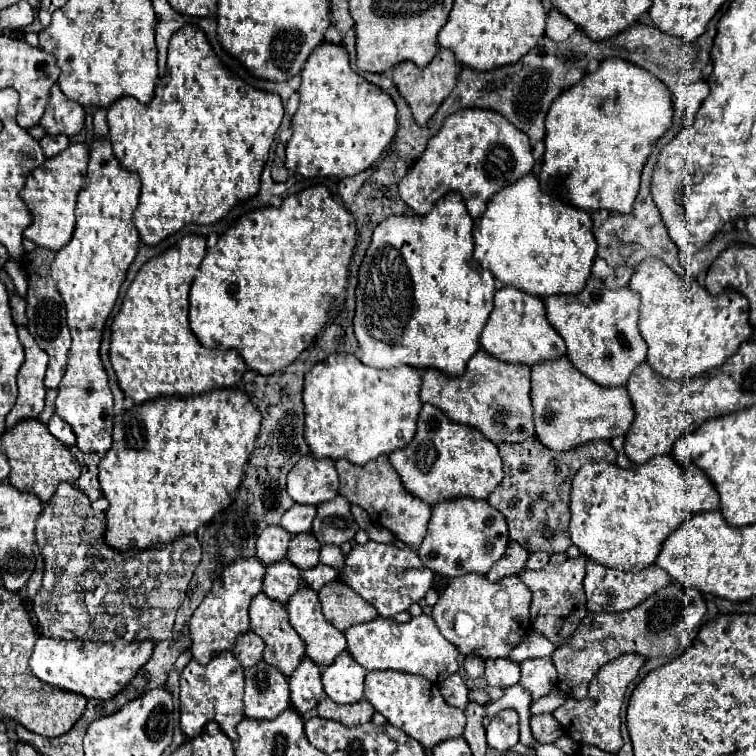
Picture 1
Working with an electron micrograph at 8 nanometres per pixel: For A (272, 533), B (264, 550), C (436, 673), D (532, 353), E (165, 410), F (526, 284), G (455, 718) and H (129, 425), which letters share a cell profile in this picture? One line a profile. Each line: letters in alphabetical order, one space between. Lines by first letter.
A B
C
D
E H
F
G

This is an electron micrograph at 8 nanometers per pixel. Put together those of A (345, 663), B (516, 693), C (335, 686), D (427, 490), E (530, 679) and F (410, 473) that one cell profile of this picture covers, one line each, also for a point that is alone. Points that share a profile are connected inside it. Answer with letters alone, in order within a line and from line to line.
A C
B
D F
E

